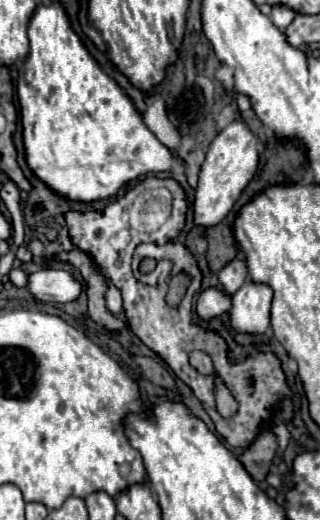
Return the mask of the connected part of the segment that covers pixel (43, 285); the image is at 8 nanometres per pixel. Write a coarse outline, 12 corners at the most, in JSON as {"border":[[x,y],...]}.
{"border":[[64,269],[28,275],[40,301],[76,301],[82,291]]}

